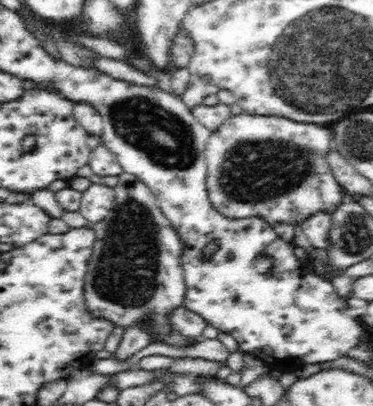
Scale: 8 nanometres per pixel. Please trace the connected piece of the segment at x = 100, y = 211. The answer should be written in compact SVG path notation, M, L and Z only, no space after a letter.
M92 183L82 192L79 212L89 221L98 223L114 207L115 193L113 188Z

